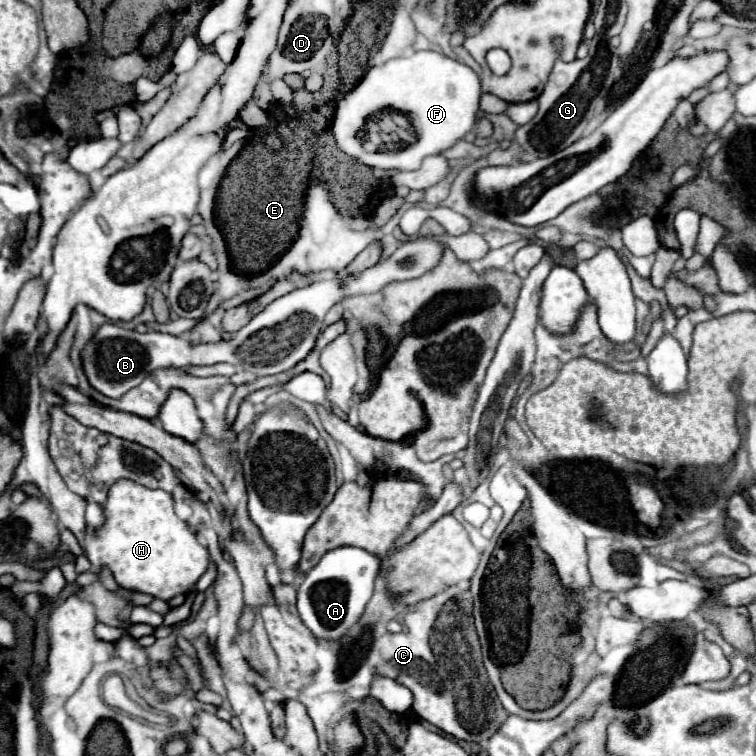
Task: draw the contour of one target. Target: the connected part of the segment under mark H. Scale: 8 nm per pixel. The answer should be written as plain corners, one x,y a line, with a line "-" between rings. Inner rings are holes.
120,479
108,491
104,515
106,515
106,523
98,531
86,535
86,541
88,541
86,557
90,559
94,573
100,573
102,567
108,567
120,587
148,593
148,595
154,595
156,599
168,601
174,595
192,591
194,583
208,569
208,551
204,545
196,541
196,535
188,529
188,525
176,517
170,493
162,489
148,489
130,479

